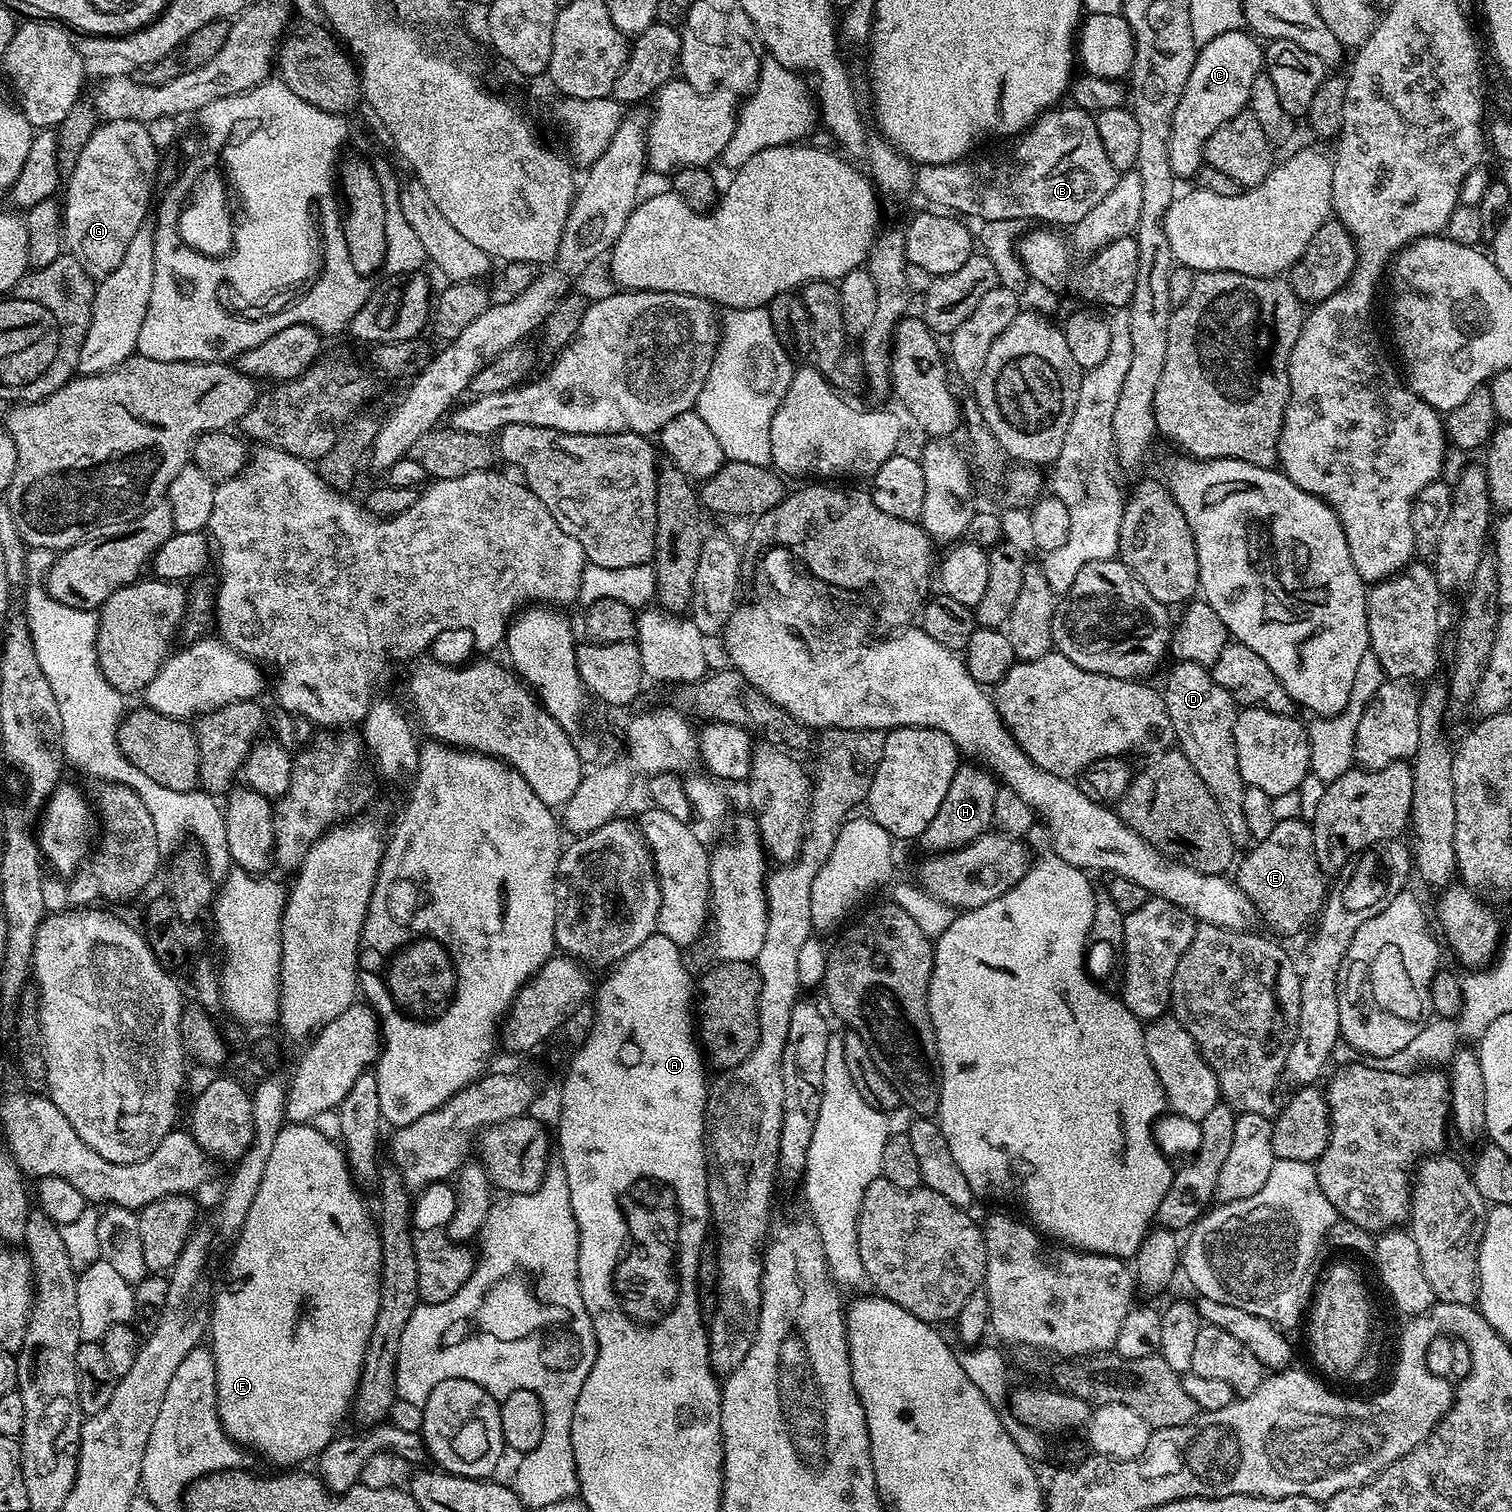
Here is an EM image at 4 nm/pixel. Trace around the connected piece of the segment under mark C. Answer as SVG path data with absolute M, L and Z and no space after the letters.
M1247 30L1218 34L1218 38L1199 45L1194 70L1190 70L1186 90L1178 98L1174 122L1170 122L1170 170L1177 178L1195 177L1196 171L1205 167L1204 147L1210 134L1247 109L1250 86L1262 71L1263 62L1261 41Z

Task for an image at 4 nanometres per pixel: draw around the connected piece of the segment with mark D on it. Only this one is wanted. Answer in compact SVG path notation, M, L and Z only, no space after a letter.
M1189 660L1173 665L1168 672L1168 681L1162 687L1162 695L1174 726L1178 751L1190 758L1190 766L1198 770L1198 778L1202 778L1202 782L1206 782L1206 790L1214 794L1214 802L1218 802L1218 810L1222 810L1222 822L1226 822L1233 844L1247 845L1250 837L1246 817L1242 814L1242 794L1246 785L1238 770L1238 750L1234 750L1234 722L1238 711L1236 699L1214 682L1211 671L1205 665Z

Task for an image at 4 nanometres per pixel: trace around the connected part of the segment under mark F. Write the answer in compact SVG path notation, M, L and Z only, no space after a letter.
M289 1123L278 1134L270 1162L266 1162L266 1171L262 1173L262 1186L258 1186L258 1194L254 1194L254 1202L250 1202L250 1214L240 1227L239 1236L235 1237L233 1244L236 1245L228 1260L228 1281L221 1286L216 1301L210 1304L210 1347L216 1367L216 1412L228 1437L241 1446L261 1452L270 1463L280 1464L276 1466L303 1465L300 1464L303 1460L319 1457L323 1448L336 1439L336 1427L343 1422L344 1415L349 1415L352 1401L356 1399L370 1330L374 1330L374 1318L378 1318L380 1309L382 1246L377 1221L373 1213L372 1216L368 1213L367 1202L360 1197L361 1189L354 1183L343 1147L326 1133L312 1127L316 1126Z

